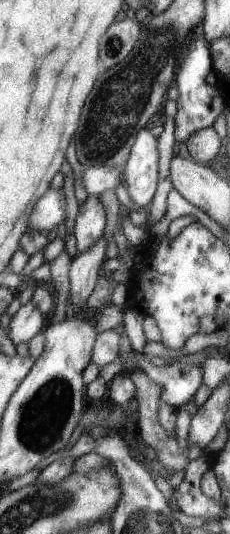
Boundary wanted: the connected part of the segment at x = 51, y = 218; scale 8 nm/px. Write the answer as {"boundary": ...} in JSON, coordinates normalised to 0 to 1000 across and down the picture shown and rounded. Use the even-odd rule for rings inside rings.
{"boundary":[[[204,354],[170,376],[148,384],[143,399],[126,406],[122,429],[204,431],[252,419],[278,410],[283,375],[257,369],[252,356]]]}

